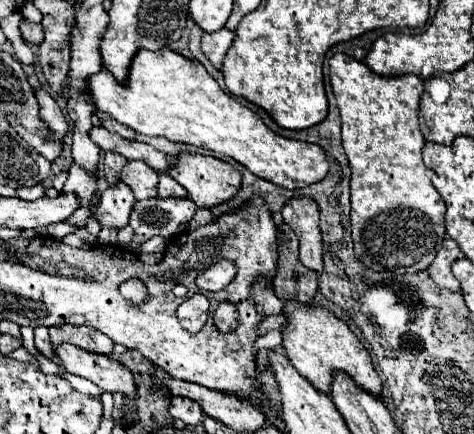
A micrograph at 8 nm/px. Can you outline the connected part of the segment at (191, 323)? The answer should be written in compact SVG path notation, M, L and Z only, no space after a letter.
M195 293L193 297L185 299L185 301L179 305L179 309L177 309L179 323L181 323L187 331L191 331L191 333L199 331L199 329L205 325L207 315L209 315L209 301L207 301L207 297L201 295L201 293Z

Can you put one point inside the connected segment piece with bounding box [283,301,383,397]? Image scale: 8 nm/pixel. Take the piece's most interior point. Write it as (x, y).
(318, 344)

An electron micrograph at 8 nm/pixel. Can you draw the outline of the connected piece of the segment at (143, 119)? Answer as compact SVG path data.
M141 49L133 57L127 87L119 85L107 69L101 69L101 73L89 79L89 89L99 111L113 115L119 123L135 129L137 133L223 153L247 167L253 175L279 187L303 189L319 183L329 171L323 147L285 139L273 133L265 127L257 113L229 97L199 61L185 59L171 49Z

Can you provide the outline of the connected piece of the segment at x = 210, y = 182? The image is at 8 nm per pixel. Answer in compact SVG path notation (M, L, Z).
M191 153L179 155L167 175L171 175L177 183L181 183L189 191L189 199L193 199L193 203L203 209L213 209L229 201L241 189L241 173L233 165L205 155L191 155Z

